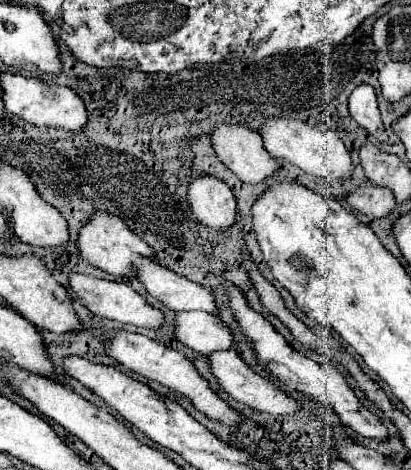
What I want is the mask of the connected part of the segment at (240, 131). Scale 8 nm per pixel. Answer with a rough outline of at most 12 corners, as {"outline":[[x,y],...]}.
{"outline":[[216,126],[218,158],[246,184],[280,170],[262,136],[244,126]]}

